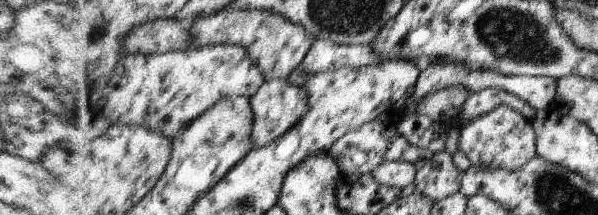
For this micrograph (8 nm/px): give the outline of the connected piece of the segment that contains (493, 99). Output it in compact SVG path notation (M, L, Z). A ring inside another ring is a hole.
M485 88L485 90L475 91L467 96L455 126L459 128L465 122L479 118L479 116L483 116L501 105L513 108L515 112L519 112L523 118L530 121L536 116L536 108L511 91L501 88Z

